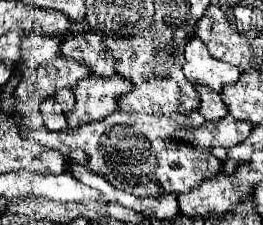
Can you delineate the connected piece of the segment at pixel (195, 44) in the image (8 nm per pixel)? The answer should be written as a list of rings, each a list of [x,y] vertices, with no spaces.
[[[193,35],[187,41],[183,55],[185,55],[183,73],[187,75],[187,79],[191,83],[207,85],[217,93],[221,91],[221,87],[241,77],[241,67],[233,67],[231,63],[213,59],[207,47],[201,43],[201,39],[197,39],[197,35]]]

